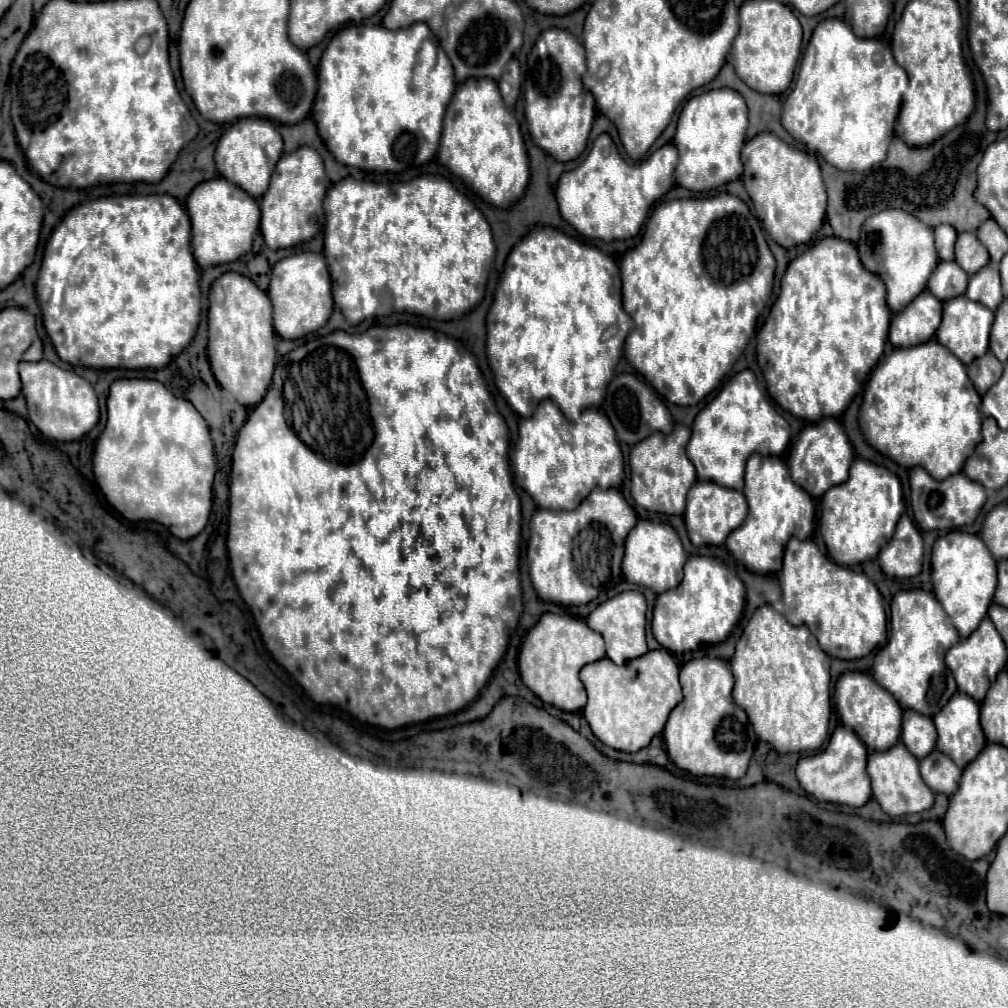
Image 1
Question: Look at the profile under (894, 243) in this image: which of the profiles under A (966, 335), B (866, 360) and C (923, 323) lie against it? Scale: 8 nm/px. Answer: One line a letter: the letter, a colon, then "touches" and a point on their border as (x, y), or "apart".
A: apart
B: touches (876, 275)
C: touches (910, 302)

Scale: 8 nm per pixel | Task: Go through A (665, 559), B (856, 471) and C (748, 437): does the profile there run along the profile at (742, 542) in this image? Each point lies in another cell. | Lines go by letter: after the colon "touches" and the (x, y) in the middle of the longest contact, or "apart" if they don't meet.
A: apart
B: touches (817, 515)
C: touches (749, 457)

